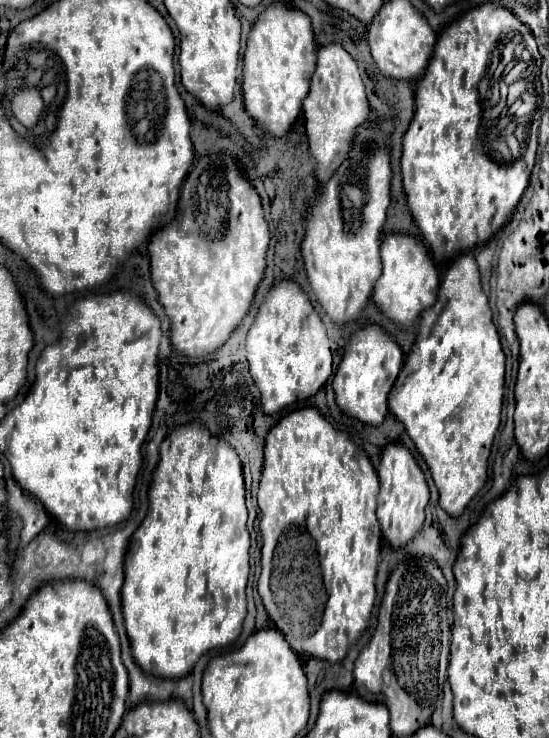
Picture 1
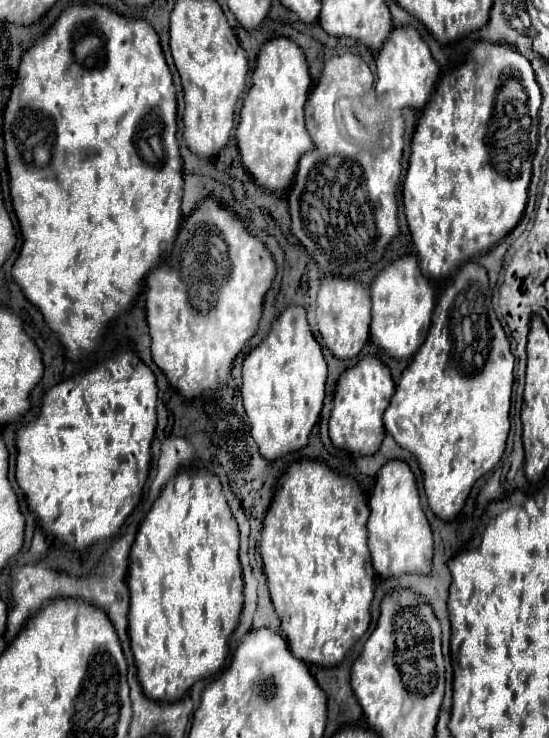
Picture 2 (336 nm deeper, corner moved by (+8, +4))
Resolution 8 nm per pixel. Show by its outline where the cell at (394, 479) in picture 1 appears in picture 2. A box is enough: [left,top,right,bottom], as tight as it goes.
[368,460,434,578]

